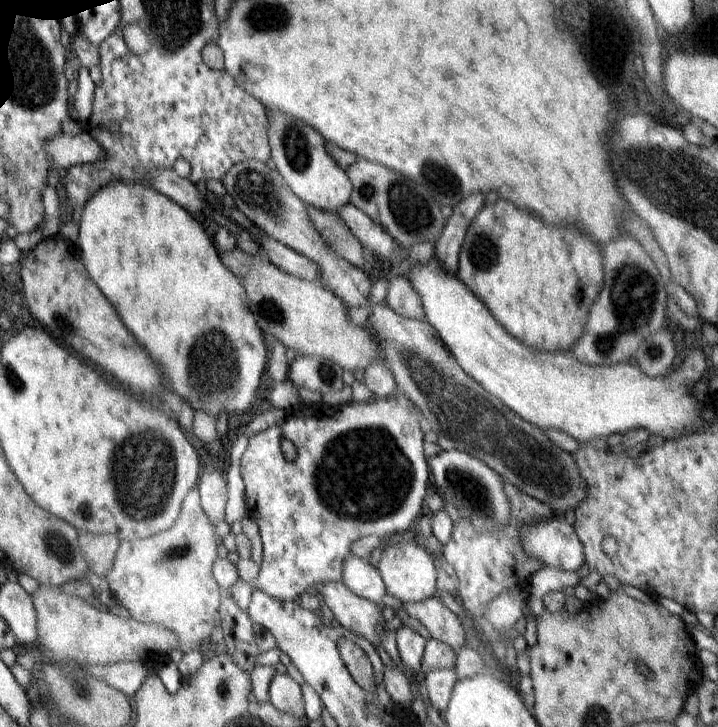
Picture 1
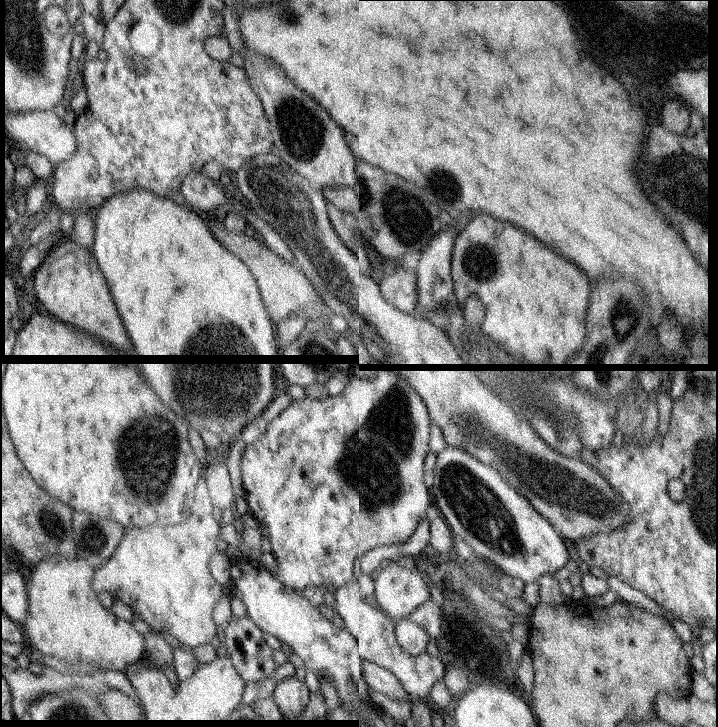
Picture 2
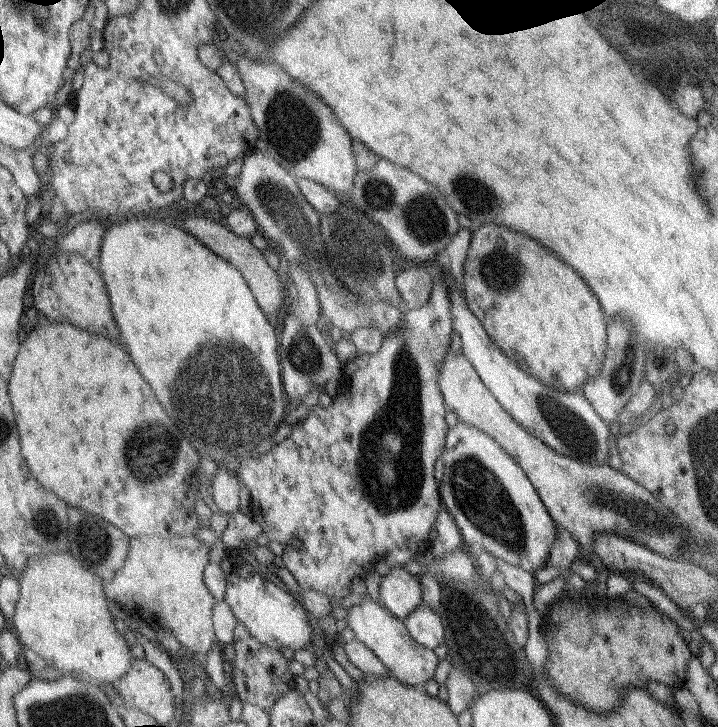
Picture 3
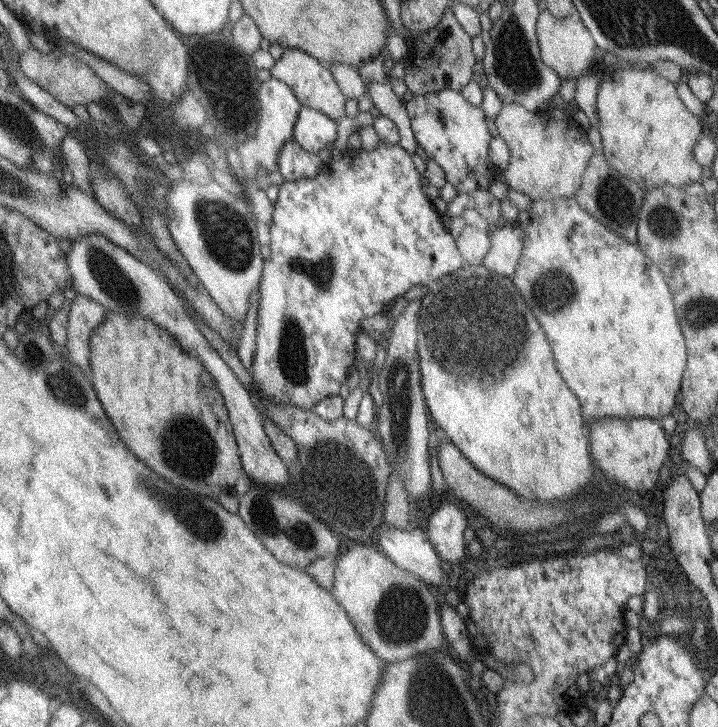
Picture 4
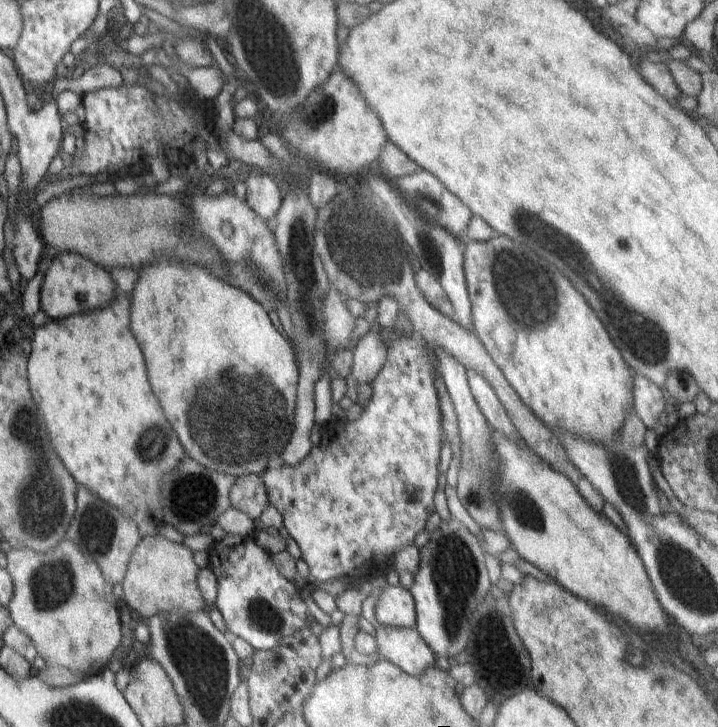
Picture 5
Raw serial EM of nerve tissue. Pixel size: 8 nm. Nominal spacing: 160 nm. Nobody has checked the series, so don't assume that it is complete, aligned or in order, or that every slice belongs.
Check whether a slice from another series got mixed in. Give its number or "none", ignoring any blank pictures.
none

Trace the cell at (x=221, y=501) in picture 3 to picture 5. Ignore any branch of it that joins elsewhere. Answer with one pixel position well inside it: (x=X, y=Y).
(x=249, y=494)

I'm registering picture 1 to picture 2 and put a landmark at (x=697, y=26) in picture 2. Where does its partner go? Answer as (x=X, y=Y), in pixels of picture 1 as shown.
(x=707, y=26)

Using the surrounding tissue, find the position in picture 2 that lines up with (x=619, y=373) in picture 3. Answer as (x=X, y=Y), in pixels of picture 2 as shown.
(x=617, y=380)

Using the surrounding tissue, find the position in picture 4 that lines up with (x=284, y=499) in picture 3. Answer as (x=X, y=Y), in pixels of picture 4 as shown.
(x=425, y=235)

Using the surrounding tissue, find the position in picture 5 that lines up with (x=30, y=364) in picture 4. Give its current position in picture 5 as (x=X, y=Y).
(x=675, y=359)

